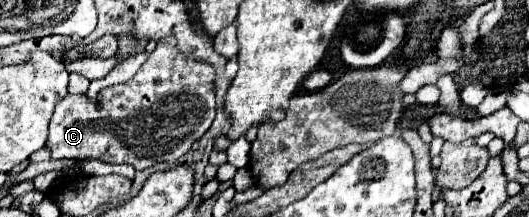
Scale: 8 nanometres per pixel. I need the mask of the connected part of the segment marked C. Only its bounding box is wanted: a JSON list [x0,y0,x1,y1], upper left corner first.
[45,38,215,170]

